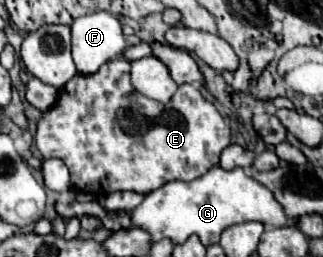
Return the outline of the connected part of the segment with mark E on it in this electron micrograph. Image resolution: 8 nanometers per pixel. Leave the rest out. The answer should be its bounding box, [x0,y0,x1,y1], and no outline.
[35,59,230,197]

